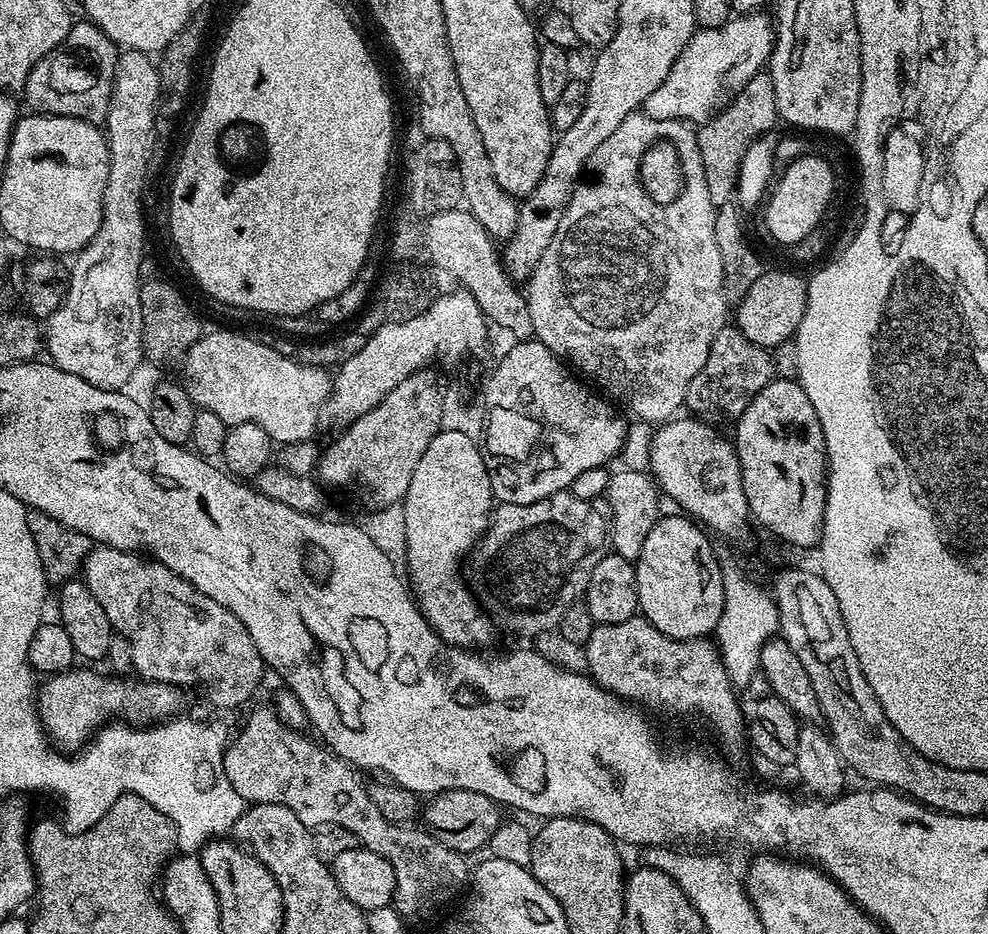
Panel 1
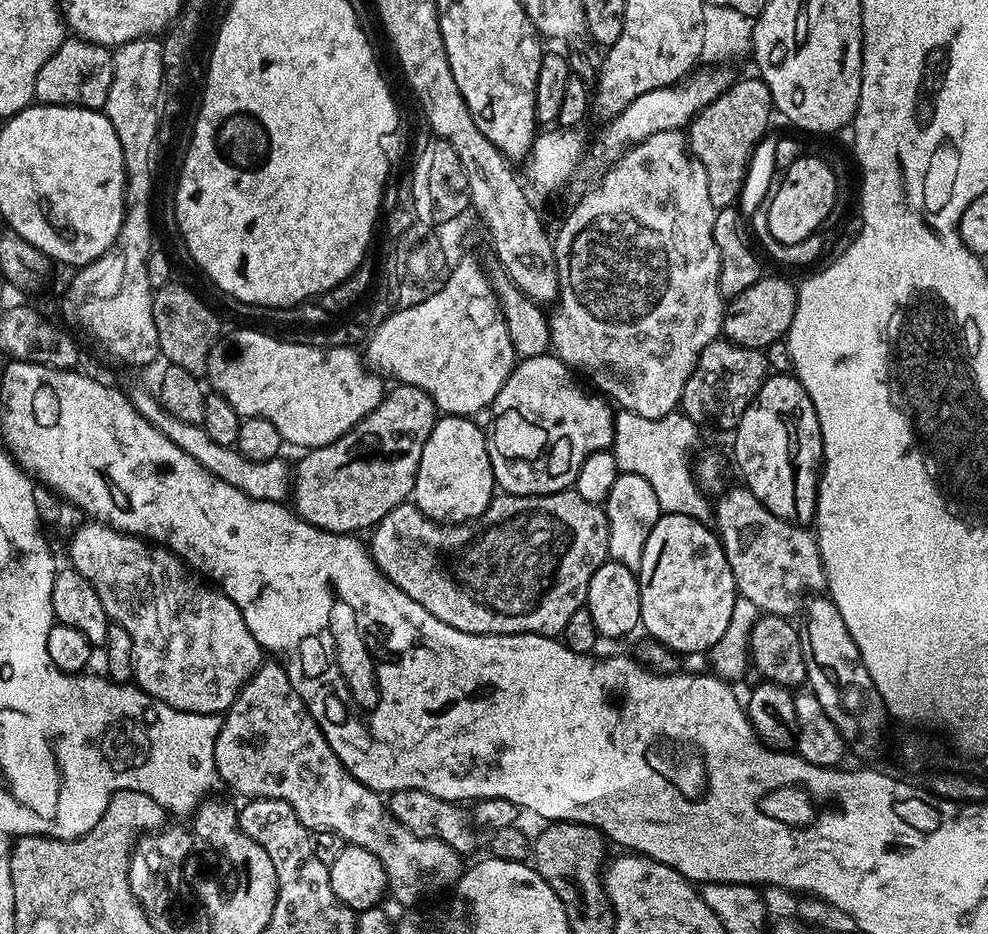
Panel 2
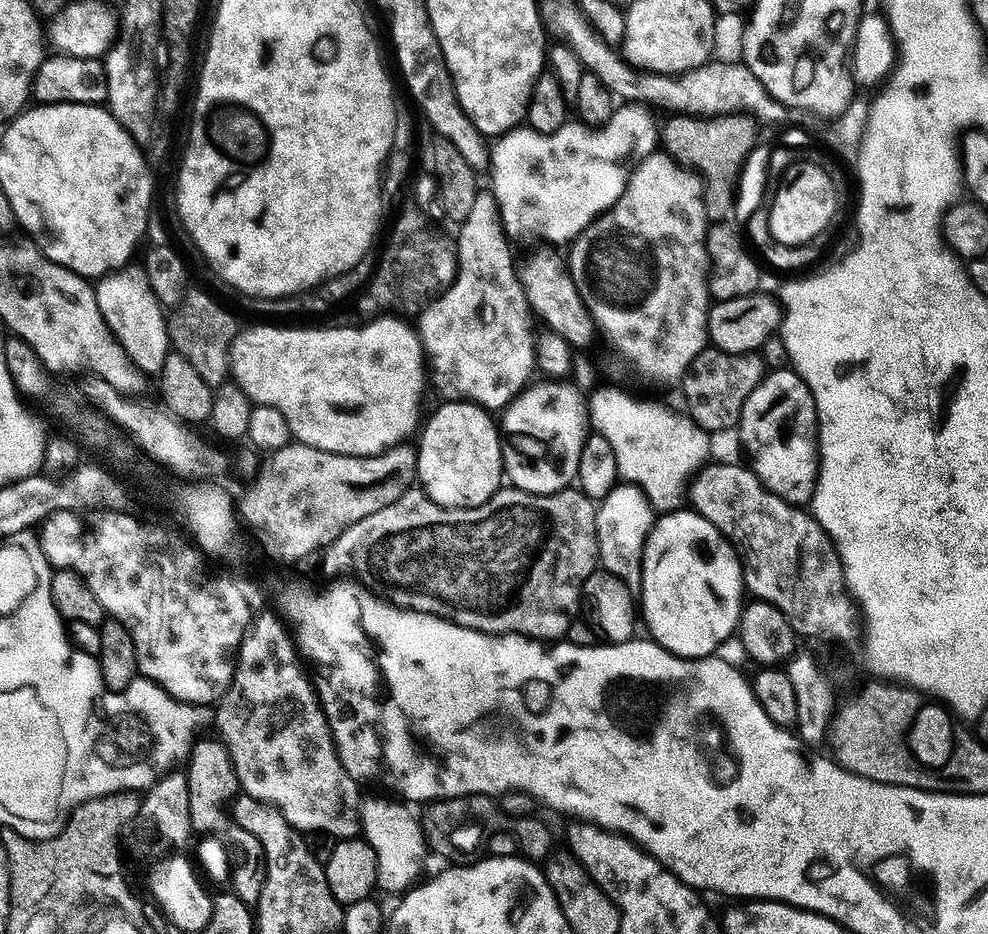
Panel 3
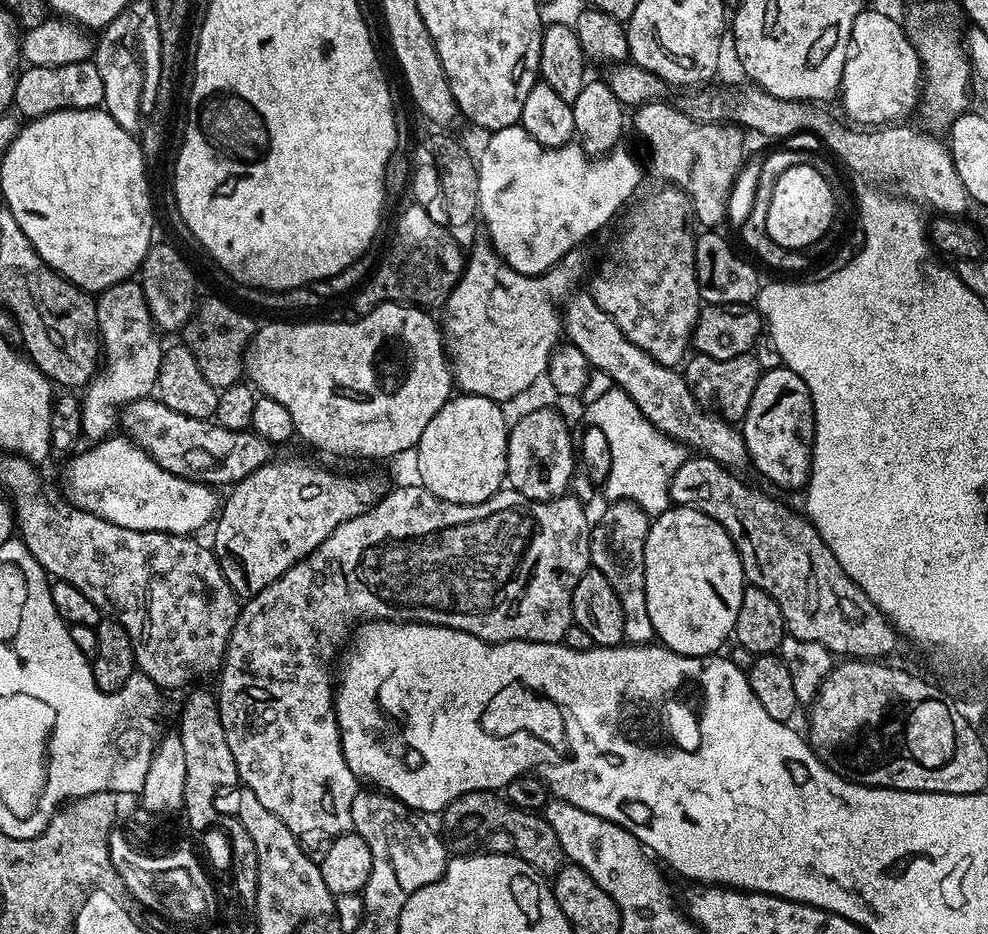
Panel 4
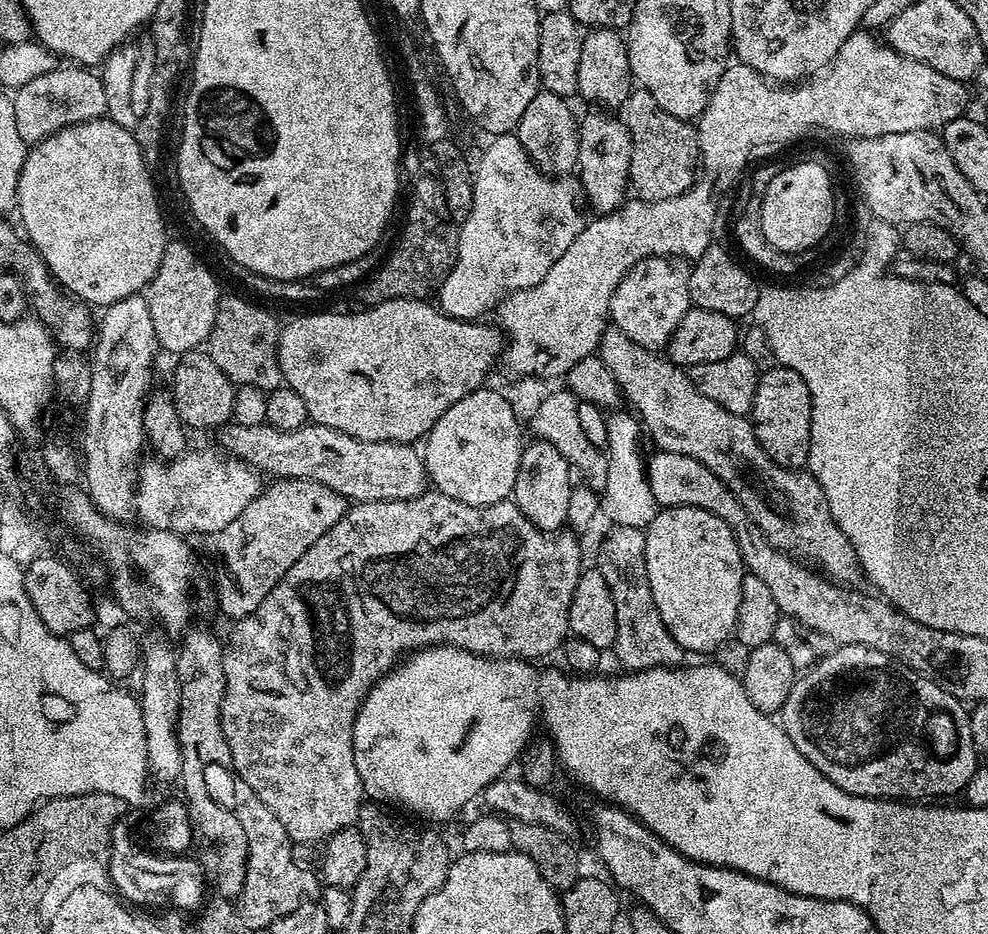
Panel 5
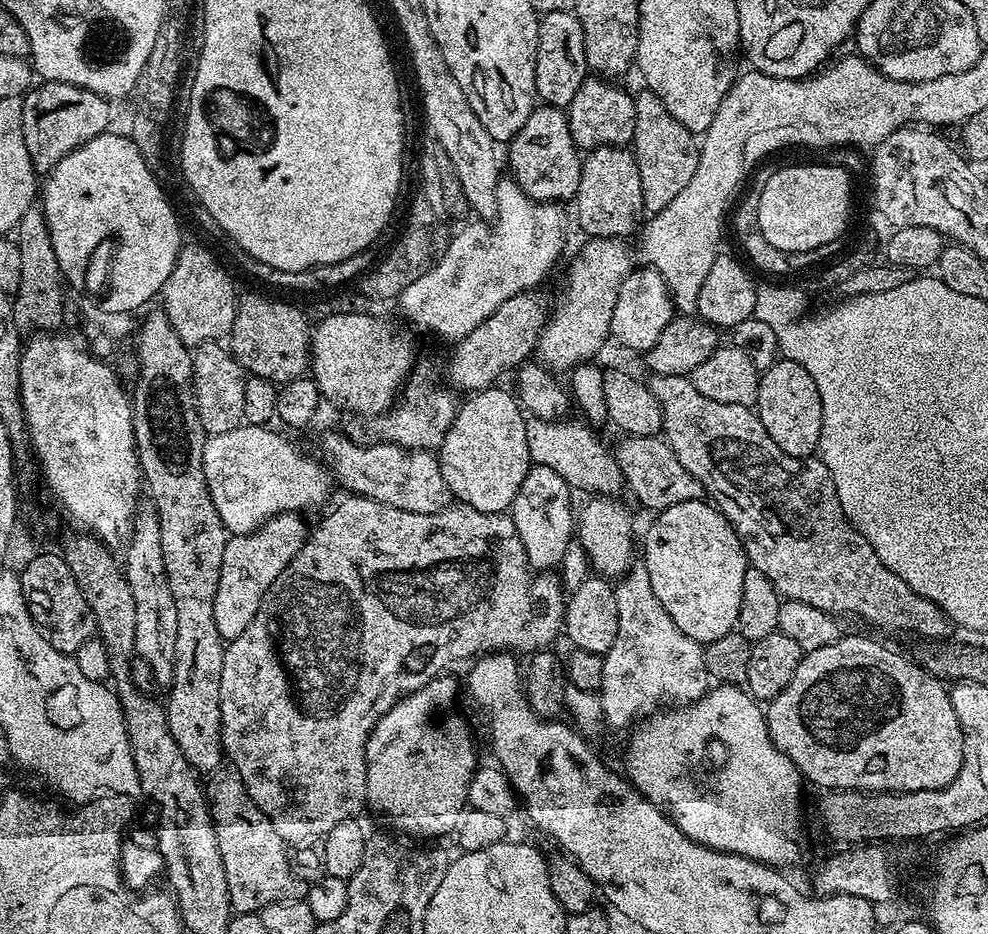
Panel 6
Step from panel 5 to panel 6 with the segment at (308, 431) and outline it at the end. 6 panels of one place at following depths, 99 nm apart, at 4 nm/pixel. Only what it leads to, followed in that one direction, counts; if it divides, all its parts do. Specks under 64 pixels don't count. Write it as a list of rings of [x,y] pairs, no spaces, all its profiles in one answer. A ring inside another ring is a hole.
[[[328,432],[320,440],[320,448],[324,451],[323,463],[334,477],[335,483],[345,489],[345,493],[353,496],[365,496],[383,504],[394,506],[398,510],[410,510],[414,514],[434,514],[449,507],[453,499],[452,492],[446,486],[446,478],[442,478],[440,457],[432,450],[413,450],[403,448],[391,442],[375,442],[376,444],[359,444],[340,432]]]

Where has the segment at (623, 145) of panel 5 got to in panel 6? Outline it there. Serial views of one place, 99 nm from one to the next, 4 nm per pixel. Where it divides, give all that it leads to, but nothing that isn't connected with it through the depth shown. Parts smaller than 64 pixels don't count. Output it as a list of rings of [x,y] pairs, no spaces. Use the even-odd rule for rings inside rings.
[[[619,145],[591,149],[581,161],[575,204],[578,224],[584,232],[583,235],[590,238],[593,236],[626,238],[633,235],[645,213],[641,175],[635,155]]]

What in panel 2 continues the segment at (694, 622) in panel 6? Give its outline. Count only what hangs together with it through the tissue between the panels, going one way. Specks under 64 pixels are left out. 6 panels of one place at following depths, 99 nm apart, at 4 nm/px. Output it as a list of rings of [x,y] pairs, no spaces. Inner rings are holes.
[[[682,513],[661,515],[654,530],[650,530],[650,538],[646,538],[642,565],[644,605],[640,611],[643,631],[648,631],[655,643],[677,654],[707,653],[726,632],[737,595],[719,535]]]

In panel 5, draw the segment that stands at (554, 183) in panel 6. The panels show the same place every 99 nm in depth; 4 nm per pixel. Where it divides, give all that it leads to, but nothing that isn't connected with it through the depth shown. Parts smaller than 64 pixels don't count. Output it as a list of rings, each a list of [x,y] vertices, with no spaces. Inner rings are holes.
[[[543,90],[536,92],[530,98],[530,106],[526,106],[514,133],[533,164],[545,176],[560,178],[577,167],[580,125],[577,113],[572,113],[568,104],[571,103],[558,94],[550,94]]]

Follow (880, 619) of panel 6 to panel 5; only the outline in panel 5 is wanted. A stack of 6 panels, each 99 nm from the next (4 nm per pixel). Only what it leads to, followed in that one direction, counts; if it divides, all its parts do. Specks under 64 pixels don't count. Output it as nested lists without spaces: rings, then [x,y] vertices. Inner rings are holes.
[[[615,326],[605,328],[598,355],[602,362],[606,362],[606,370],[614,374],[618,382],[623,399],[629,400],[636,407],[635,415],[638,417],[643,431],[652,435],[657,449],[674,454],[682,454],[702,462],[706,470],[714,470],[714,474],[726,487],[742,502],[742,506],[750,514],[750,518],[762,530],[762,534],[776,549],[787,556],[793,556],[801,564],[811,566],[813,569],[822,570],[823,575],[837,584],[845,586],[859,585],[862,580],[860,559],[846,534],[834,522],[830,514],[830,502],[826,502],[826,494],[822,486],[807,470],[793,471],[791,468],[778,466],[770,454],[758,442],[756,430],[748,416],[730,414],[718,406],[718,402],[710,402],[706,394],[702,394],[694,386],[691,375],[679,364],[672,363],[663,355],[651,352],[635,344],[622,330]]]

